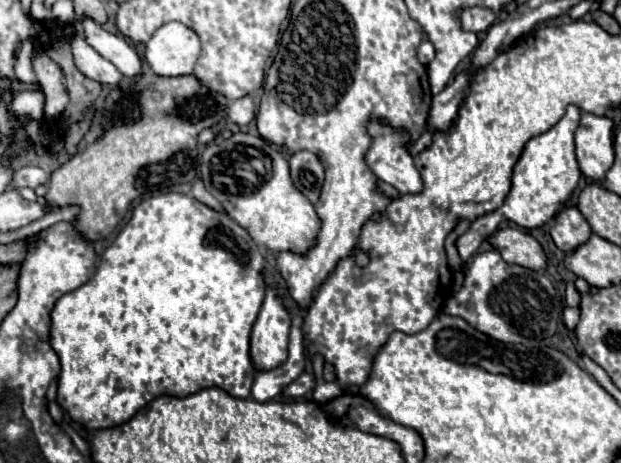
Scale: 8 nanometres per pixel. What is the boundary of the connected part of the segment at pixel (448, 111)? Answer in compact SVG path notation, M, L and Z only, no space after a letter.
M468 74L456 76L454 84L448 84L440 94L432 98L432 106L428 112L428 126L432 130L446 130L458 114L462 104L462 92L468 86Z

